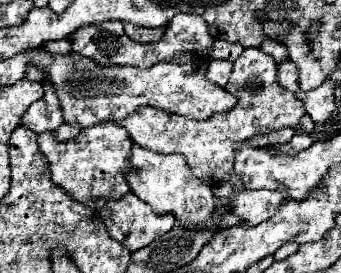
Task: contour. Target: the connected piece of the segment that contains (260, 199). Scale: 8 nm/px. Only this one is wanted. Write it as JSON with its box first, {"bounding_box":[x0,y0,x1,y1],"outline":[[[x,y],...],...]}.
{"bounding_box":[229,190,287,226],"outline":[[[243,190],[229,202],[229,208],[233,214],[237,214],[241,218],[243,224],[255,226],[255,224],[271,218],[279,210],[279,204],[283,204],[285,198],[287,196],[283,196],[281,192]]]}

